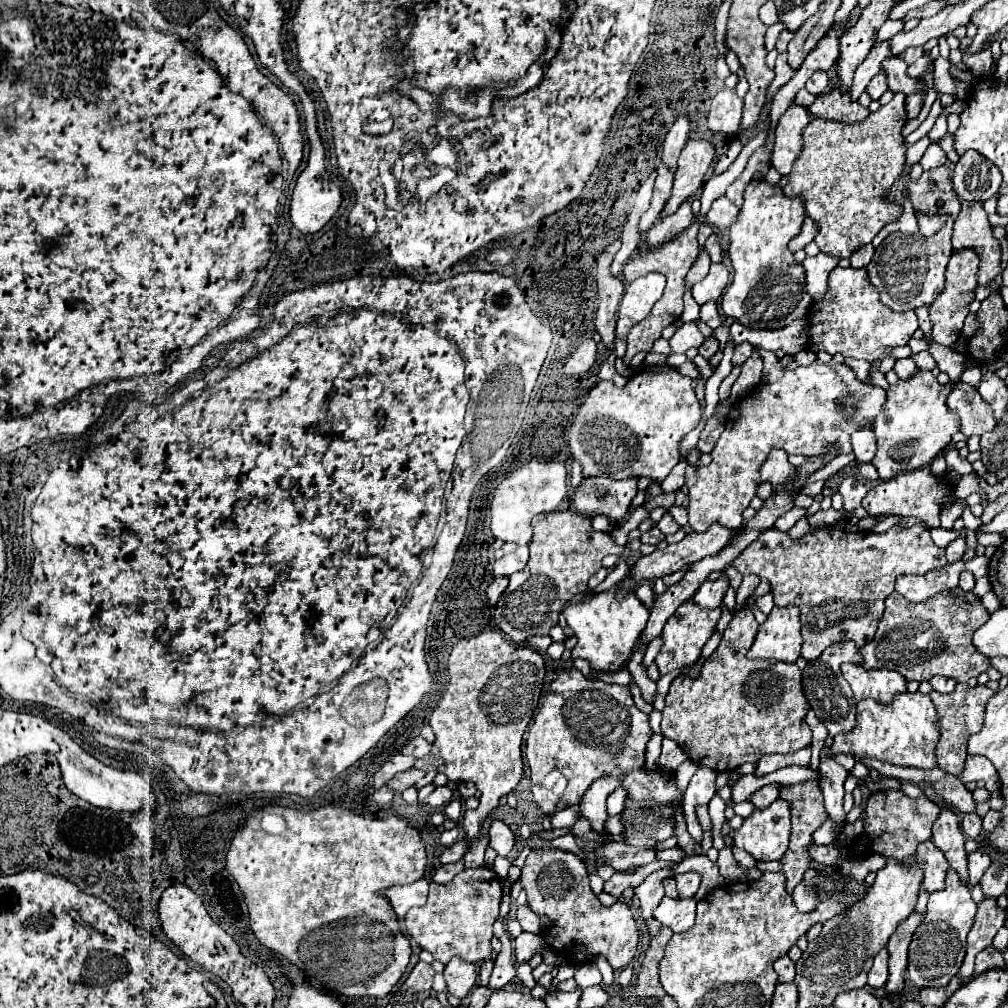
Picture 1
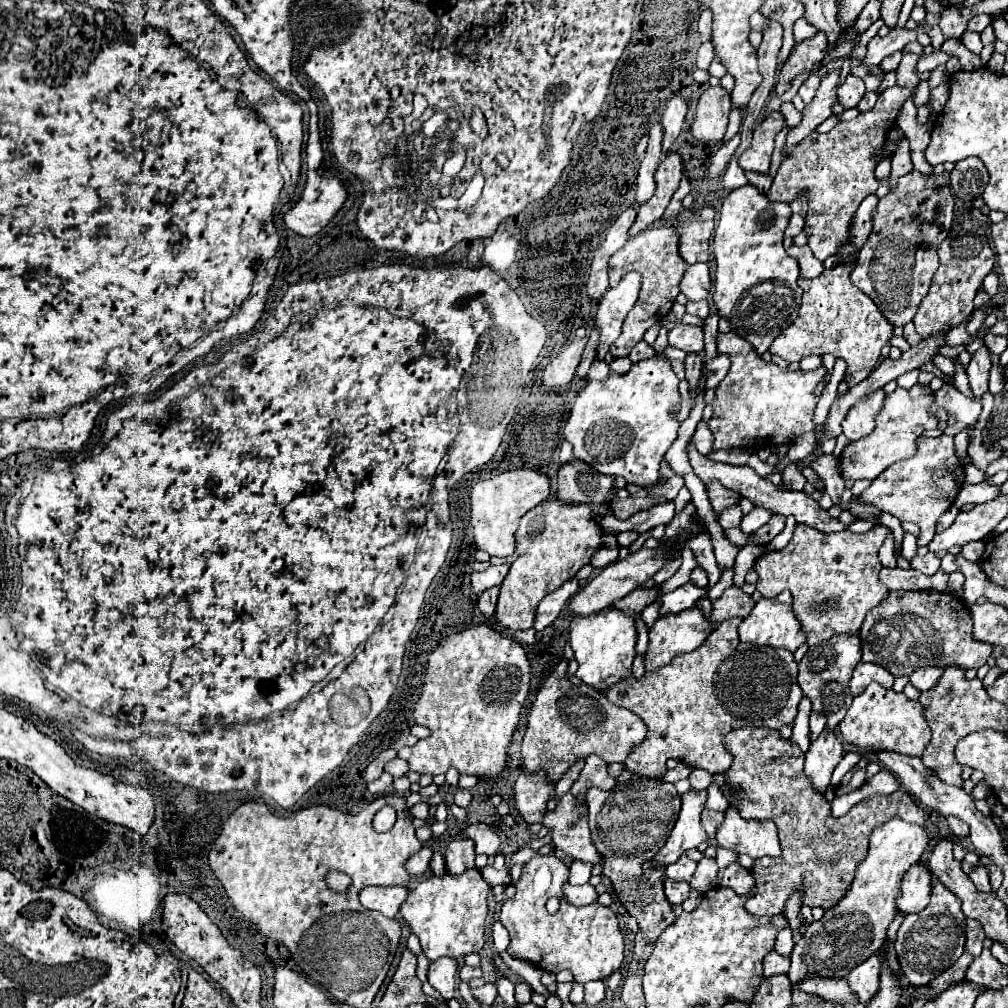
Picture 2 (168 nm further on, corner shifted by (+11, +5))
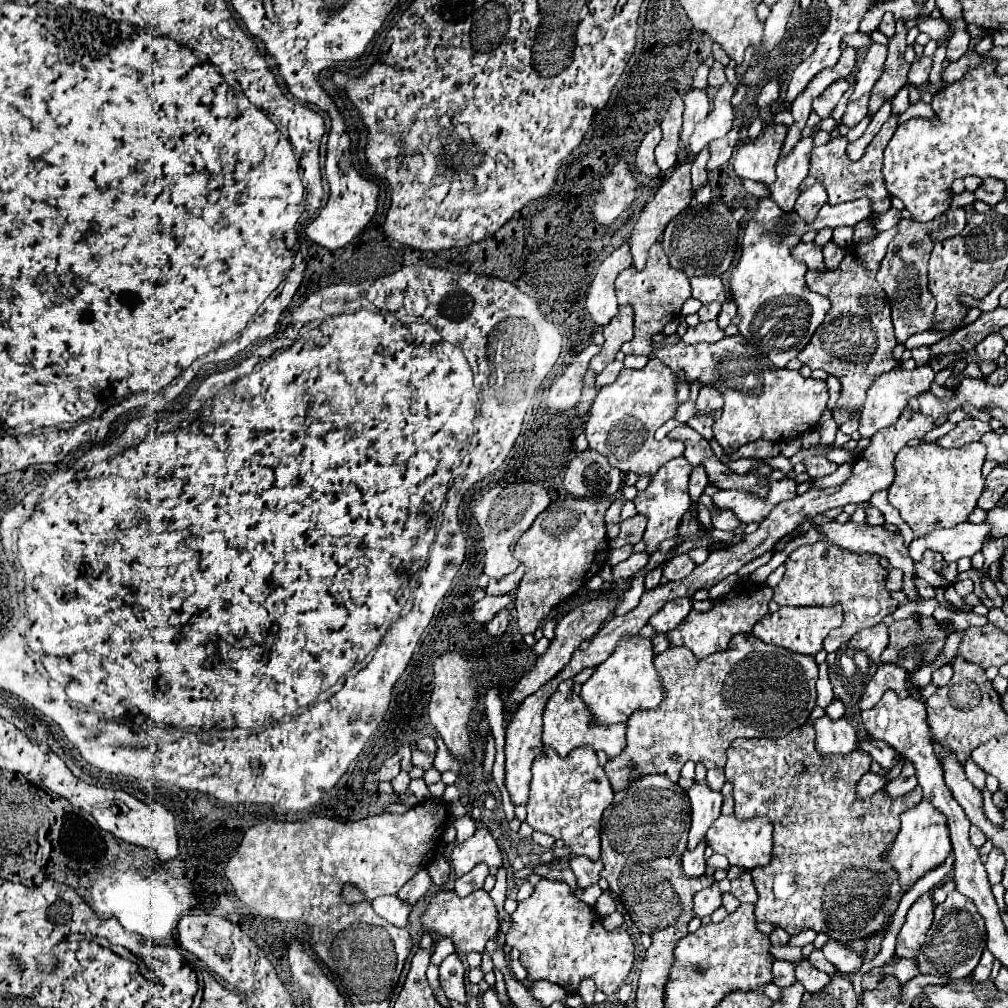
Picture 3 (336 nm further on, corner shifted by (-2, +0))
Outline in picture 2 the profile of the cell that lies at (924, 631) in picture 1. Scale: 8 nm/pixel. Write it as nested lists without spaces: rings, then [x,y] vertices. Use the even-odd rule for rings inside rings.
[[[890,592],[890,596],[876,608],[872,608],[860,628],[862,638],[862,660],[884,666],[894,676],[910,676],[916,668],[922,666],[940,666],[956,664],[964,670],[980,668],[986,664],[986,658],[992,654],[992,646],[976,642],[972,638],[972,618],[966,604],[954,594],[942,592]]]

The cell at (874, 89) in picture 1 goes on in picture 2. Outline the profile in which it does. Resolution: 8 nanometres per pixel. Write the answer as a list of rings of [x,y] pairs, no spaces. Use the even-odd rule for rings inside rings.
[[[848,74],[846,82],[838,88],[836,96],[838,96],[838,102],[840,102],[844,108],[854,108],[854,106],[860,102],[860,98],[864,96],[864,92],[866,92],[864,82],[862,82],[860,78]]]

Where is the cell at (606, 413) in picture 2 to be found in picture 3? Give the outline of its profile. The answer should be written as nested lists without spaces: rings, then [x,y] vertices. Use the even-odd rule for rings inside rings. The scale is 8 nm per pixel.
[[[651,357],[649,363],[639,371],[623,369],[615,383],[599,389],[591,405],[591,415],[585,423],[589,449],[603,453],[609,463],[623,473],[655,475],[659,467],[663,467],[669,459],[679,457],[685,449],[683,441],[655,441],[653,437],[653,433],[665,421],[675,417],[677,407],[677,377],[657,357]]]

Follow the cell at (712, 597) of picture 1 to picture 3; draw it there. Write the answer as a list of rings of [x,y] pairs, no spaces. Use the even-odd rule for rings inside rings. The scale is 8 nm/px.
[[[681,597],[681,599],[673,599],[669,603],[665,603],[665,607],[653,615],[649,619],[649,623],[659,631],[659,633],[667,633],[671,629],[675,629],[689,613],[693,611],[693,597]]]

